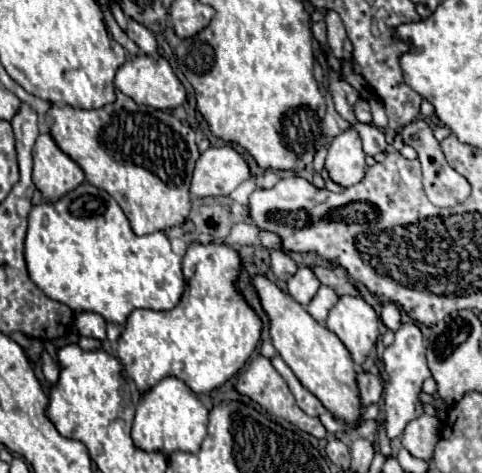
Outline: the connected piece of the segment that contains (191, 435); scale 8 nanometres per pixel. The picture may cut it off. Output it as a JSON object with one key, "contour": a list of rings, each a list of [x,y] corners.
{"contour":[[[165,377],[157,383],[157,387],[141,395],[135,411],[131,437],[137,449],[161,453],[165,457],[169,457],[173,451],[197,453],[207,435],[208,415],[208,409],[203,407],[197,395],[191,393],[183,381],[175,377]]]}

